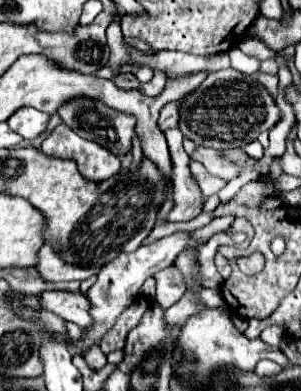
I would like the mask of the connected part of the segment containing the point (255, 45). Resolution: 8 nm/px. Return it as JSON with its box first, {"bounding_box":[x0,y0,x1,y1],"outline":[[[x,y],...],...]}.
{"bounding_box":[238,38,279,60],"outline":[[[244,38],[238,48],[246,54],[254,54],[254,56],[260,56],[262,60],[266,58],[266,54],[272,54],[272,58],[276,58],[279,55],[278,51],[270,50],[268,46],[264,46],[264,42],[256,40],[256,38]]]}

